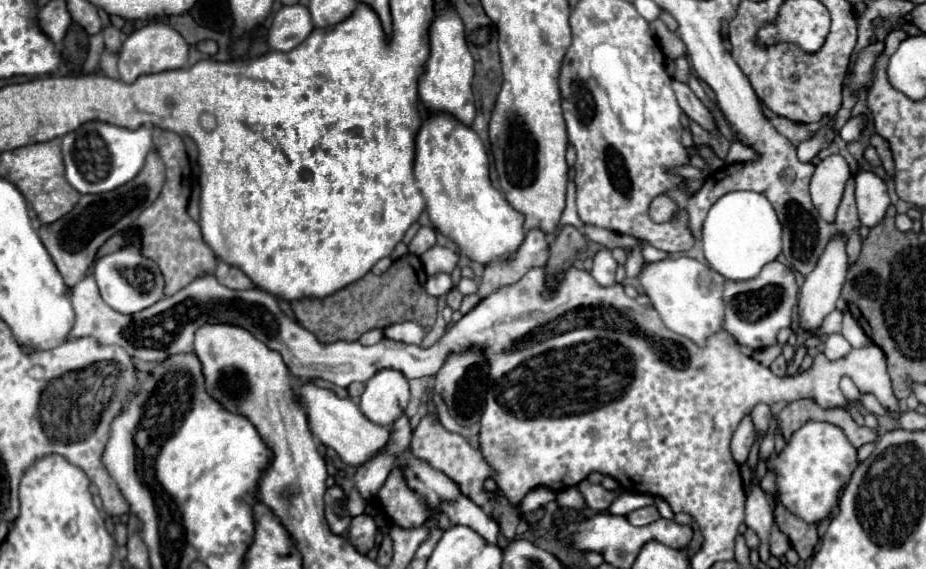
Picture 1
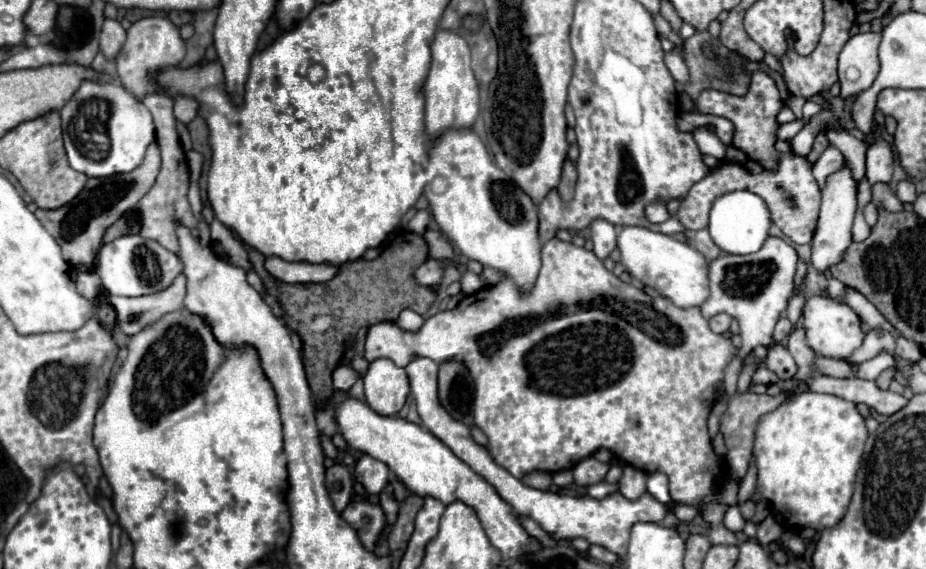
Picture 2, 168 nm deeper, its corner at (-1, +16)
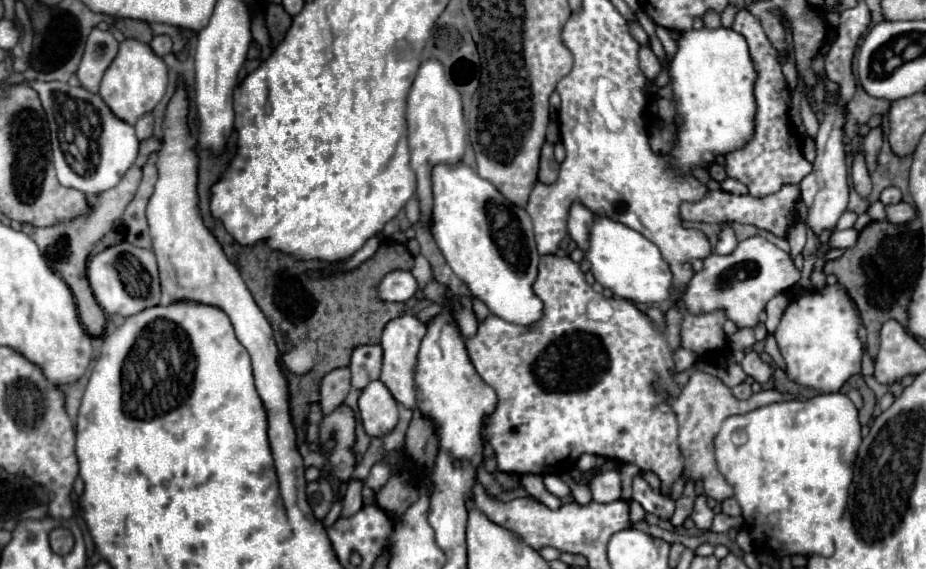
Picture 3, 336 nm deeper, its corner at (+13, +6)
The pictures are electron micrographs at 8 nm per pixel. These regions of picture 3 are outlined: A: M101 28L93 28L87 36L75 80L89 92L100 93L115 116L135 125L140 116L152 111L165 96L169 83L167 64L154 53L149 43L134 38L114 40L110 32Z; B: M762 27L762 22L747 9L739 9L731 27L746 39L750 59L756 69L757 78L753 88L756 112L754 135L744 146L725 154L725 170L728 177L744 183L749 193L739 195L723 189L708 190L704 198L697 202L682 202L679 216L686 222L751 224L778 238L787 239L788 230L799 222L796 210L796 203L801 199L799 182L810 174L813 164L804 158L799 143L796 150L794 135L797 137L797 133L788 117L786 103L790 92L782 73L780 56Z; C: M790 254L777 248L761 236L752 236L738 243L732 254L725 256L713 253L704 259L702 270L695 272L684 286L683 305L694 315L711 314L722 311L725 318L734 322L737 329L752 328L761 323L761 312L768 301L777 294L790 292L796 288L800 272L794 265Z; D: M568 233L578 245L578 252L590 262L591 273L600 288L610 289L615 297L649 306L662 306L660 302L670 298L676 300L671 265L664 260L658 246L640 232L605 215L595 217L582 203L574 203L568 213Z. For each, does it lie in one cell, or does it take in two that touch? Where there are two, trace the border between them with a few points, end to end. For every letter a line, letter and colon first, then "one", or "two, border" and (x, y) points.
A: two, border (120, 40), (116, 55), (104, 70), (98, 86), (99, 92)
B: two, border (798, 185), (786, 183), (776, 191), (759, 197), (751, 195), (749, 192)
C: one
D: two, border (595, 217), (589, 229), (587, 246), (583, 253)

